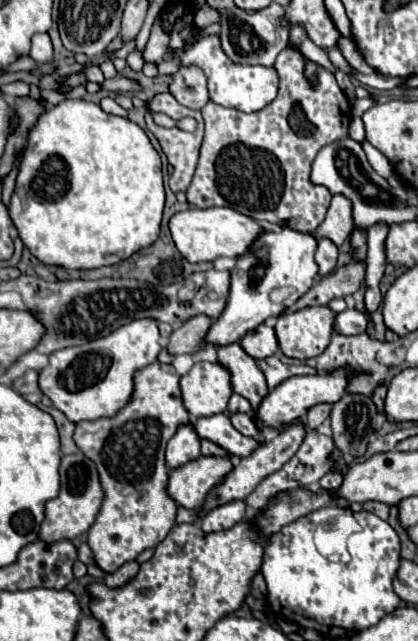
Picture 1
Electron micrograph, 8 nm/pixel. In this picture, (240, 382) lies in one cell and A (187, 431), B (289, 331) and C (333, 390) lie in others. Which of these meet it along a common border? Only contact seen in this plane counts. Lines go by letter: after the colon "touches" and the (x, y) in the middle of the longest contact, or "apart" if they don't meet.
A: apart
B: apart
C: touches (261, 400)

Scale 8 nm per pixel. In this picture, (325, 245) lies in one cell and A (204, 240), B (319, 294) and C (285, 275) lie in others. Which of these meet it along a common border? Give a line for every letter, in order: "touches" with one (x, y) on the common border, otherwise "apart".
A: apart
B: touches (329, 273)
C: touches (315, 259)

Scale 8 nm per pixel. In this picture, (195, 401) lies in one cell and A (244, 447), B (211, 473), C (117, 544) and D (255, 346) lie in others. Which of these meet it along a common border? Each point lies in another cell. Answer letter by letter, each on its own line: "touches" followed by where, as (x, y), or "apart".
A: touches (209, 416)
B: apart
C: touches (182, 400)
D: apart

